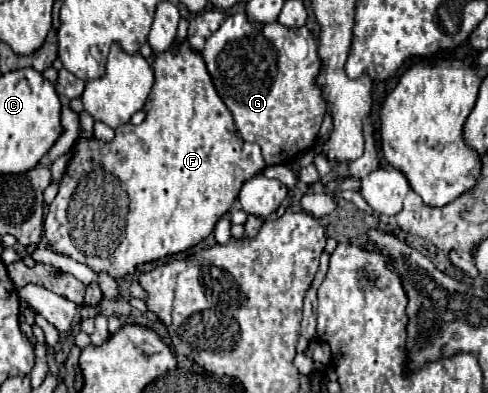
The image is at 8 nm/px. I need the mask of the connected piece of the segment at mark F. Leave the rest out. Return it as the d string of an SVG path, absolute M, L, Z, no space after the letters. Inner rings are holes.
M183 43L175 55L171 49L165 53L159 53L153 61L153 71L155 71L155 85L153 85L151 95L147 97L147 103L145 103L145 113L147 113L145 121L141 125L135 125L135 127L125 127L125 125L117 127L115 129L115 141L111 141L111 143L101 143L95 139L77 139L77 153L69 161L67 171L59 183L59 193L53 199L53 203L49 205L49 213L43 221L45 239L55 253L61 253L61 255L67 255L79 263L85 263L95 273L107 273L107 275L117 277L117 279L125 279L143 263L151 263L151 261L163 259L167 255L175 255L175 253L181 253L181 251L195 247L199 241L203 241L215 229L217 221L231 211L241 185L265 169L265 161L261 157L259 145L243 141L239 131L235 129L231 111L219 99L219 95L211 83L211 77L207 73L207 67L205 67L201 53L193 51L189 47L189 43Z

